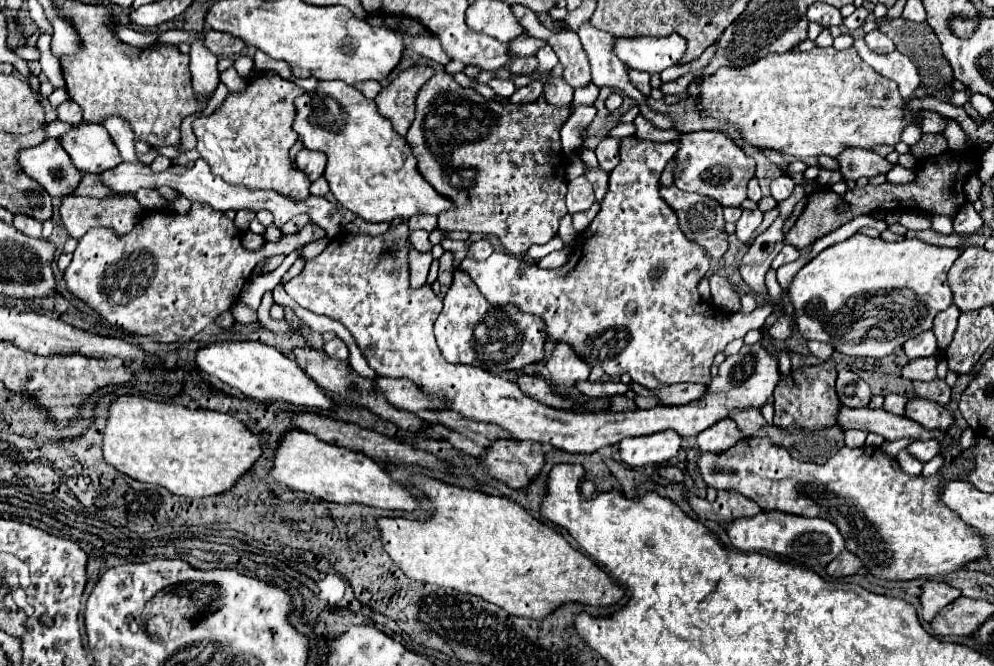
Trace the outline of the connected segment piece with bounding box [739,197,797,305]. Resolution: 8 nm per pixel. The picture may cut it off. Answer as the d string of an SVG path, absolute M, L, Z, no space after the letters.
M789 197L783 203L779 203L781 215L775 219L775 223L769 229L765 229L755 237L755 241L749 245L747 253L739 263L739 273L743 281L749 285L749 289L753 291L759 305L769 301L765 275L771 267L771 261L777 257L777 253L783 247L783 221L793 211L795 203L797 203L795 197Z

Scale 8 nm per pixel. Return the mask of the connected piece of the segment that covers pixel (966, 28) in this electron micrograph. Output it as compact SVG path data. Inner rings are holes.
M953 19L951 21L951 29L959 35L959 37L967 37L971 35L971 31L975 29L975 21L963 21L963 19Z

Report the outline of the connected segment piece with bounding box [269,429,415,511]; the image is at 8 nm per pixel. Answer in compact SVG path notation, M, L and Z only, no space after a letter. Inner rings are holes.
M291 429L285 431L273 455L269 477L295 491L305 491L323 501L337 503L365 503L389 511L413 511L415 497L397 481L393 481L373 459L367 455L321 441L314 435Z

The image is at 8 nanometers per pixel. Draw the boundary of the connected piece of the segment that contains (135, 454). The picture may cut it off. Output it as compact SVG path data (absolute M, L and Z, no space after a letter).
M121 395L109 403L107 413L103 459L117 471L145 483L163 485L175 495L207 497L223 493L261 455L259 439L245 423L221 411L189 409L143 395Z

